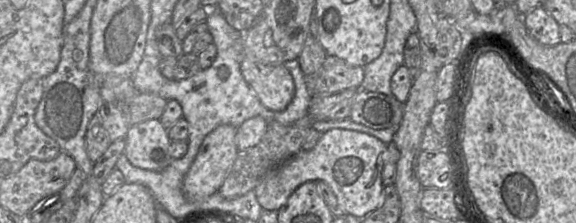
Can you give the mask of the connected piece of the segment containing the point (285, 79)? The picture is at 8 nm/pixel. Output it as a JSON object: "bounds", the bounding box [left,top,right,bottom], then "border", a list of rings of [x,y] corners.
{"bounds":[240,57,296,111],"border":[[[247,57],[240,68],[246,82],[268,109],[283,111],[292,102],[296,85],[290,68],[255,63]]]}

